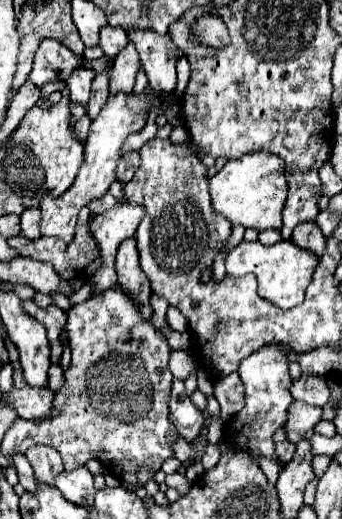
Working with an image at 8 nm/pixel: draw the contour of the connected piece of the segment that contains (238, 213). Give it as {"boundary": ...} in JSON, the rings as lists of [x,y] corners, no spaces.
{"boundary":[[[250,153],[240,159],[232,159],[210,179],[214,211],[224,215],[232,225],[244,225],[256,231],[282,227],[286,193],[288,183],[284,177],[284,161],[272,153]]]}

